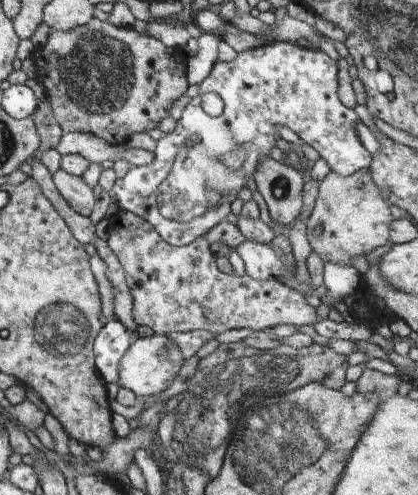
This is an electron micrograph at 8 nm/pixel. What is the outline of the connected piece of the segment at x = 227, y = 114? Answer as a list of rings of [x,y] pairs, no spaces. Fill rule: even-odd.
[[[270,41],[262,47],[238,53],[236,59],[229,63],[217,61],[210,73],[209,80],[200,83],[200,91],[198,91],[198,95],[192,98],[192,101],[186,105],[186,109],[184,109],[182,117],[178,119],[176,127],[174,127],[174,131],[172,131],[172,133],[168,133],[168,135],[164,135],[162,139],[157,141],[156,149],[154,149],[154,161],[142,167],[130,167],[124,177],[116,179],[115,185],[111,190],[111,194],[116,195],[116,199],[118,200],[117,202],[121,210],[142,216],[144,220],[147,220],[148,223],[155,228],[155,231],[158,232],[160,237],[166,240],[167,243],[170,243],[172,246],[186,246],[195,242],[196,239],[206,235],[231,213],[231,204],[237,199],[237,194],[240,189],[246,185],[247,178],[254,175],[262,157],[270,155],[271,149],[275,147],[276,141],[279,139],[279,136],[277,135],[277,127],[280,127],[281,125],[290,128],[300,139],[302,139],[304,143],[312,146],[318,154],[320,154],[320,158],[326,161],[328,167],[334,174],[346,178],[358,171],[367,168],[370,169],[370,165],[373,161],[373,155],[364,148],[364,145],[362,145],[360,141],[360,137],[358,137],[356,125],[361,120],[356,114],[356,111],[353,109],[347,109],[340,102],[338,96],[337,72],[337,63],[332,62],[332,59],[330,59],[324,51],[304,49],[304,47],[297,45],[296,42]],[[210,90],[218,94],[225,104],[224,111],[222,111],[222,114],[218,115],[218,117],[207,115],[201,107],[201,96]]]

